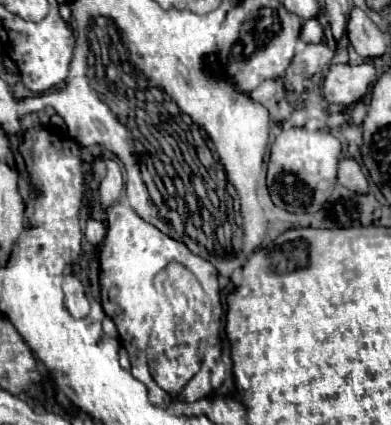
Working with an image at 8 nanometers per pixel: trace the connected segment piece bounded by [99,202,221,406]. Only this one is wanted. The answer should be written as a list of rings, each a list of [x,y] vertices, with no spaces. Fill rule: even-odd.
[[[115,202],[107,210],[109,230],[107,230],[107,244],[101,250],[99,256],[99,286],[101,286],[101,302],[107,312],[107,316],[113,318],[119,330],[119,342],[129,352],[131,360],[131,374],[141,380],[151,396],[151,402],[155,406],[167,406],[169,396],[165,390],[161,390],[155,380],[149,374],[147,368],[147,344],[153,330],[153,320],[157,316],[157,302],[155,302],[155,286],[153,278],[155,272],[165,268],[167,262],[177,260],[183,266],[187,266],[203,284],[207,296],[213,302],[215,320],[221,316],[221,296],[219,296],[219,284],[217,284],[217,270],[203,258],[191,254],[185,244],[161,234],[153,224],[147,224],[129,204]]]

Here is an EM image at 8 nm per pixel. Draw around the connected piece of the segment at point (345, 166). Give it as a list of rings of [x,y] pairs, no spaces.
[[[349,158],[349,160],[343,160],[339,164],[339,174],[337,174],[337,182],[341,186],[345,186],[347,190],[355,192],[355,194],[367,194],[369,192],[369,186],[367,186],[367,178],[363,176],[359,164]]]

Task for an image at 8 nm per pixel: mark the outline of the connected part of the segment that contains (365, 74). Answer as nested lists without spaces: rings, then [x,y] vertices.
[[[331,64],[323,80],[323,98],[329,104],[353,106],[359,102],[375,78],[375,68],[371,64]]]

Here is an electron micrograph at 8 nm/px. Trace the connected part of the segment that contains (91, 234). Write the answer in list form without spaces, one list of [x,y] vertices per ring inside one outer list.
[[[87,220],[87,226],[85,226],[85,240],[89,242],[89,244],[99,244],[101,242],[101,238],[105,236],[105,230],[103,230],[103,224],[99,222],[99,220]]]

